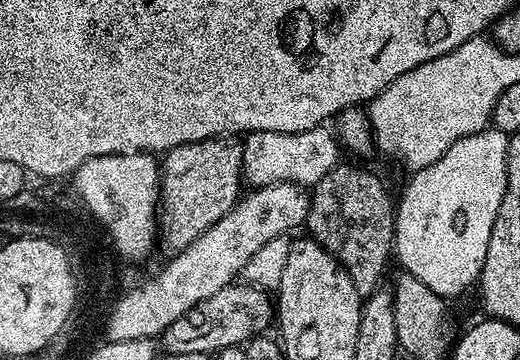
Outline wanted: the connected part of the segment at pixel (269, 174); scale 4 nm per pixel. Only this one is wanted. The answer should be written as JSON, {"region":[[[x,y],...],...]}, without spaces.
{"region":[[[327,125],[315,126],[306,132],[297,134],[255,130],[253,134],[249,134],[243,139],[243,144],[243,175],[256,188],[279,182],[293,182],[296,186],[311,188],[316,185],[318,180],[322,180],[322,176],[326,176],[326,172],[338,162],[338,158],[336,158],[338,142],[330,133]]]}

